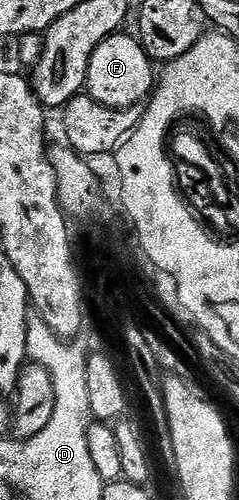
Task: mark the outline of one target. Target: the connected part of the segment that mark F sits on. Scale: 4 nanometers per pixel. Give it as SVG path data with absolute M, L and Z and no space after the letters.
M119 31L104 39L96 51L92 51L92 63L88 63L85 92L92 99L104 103L113 109L127 109L133 105L142 105L151 96L156 85L156 69L150 56L142 50L137 36L125 37Z

